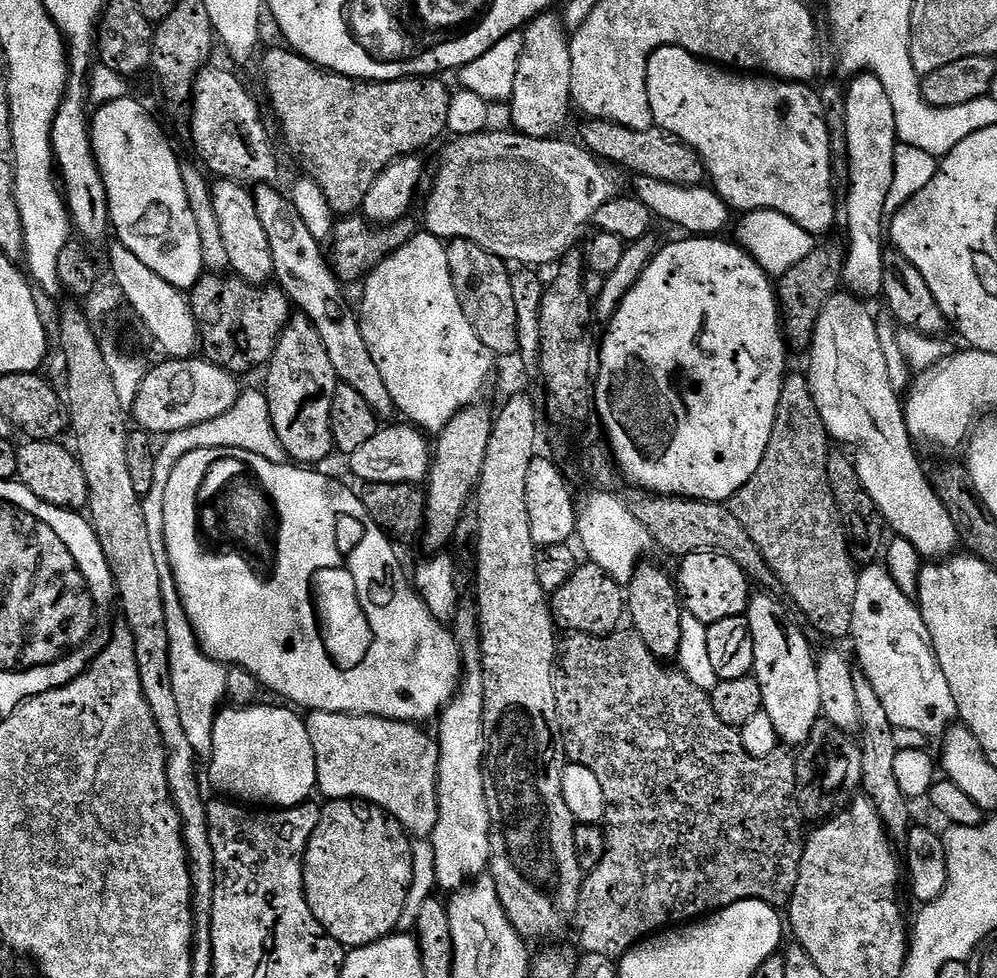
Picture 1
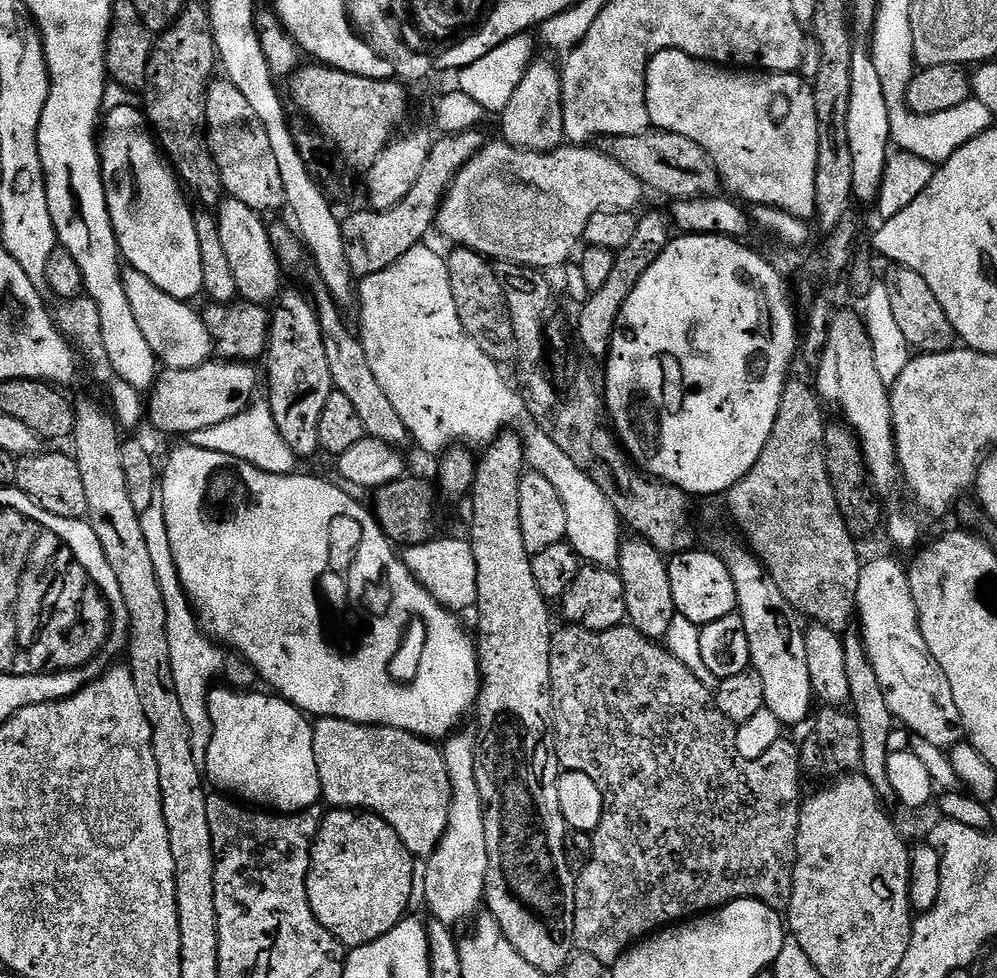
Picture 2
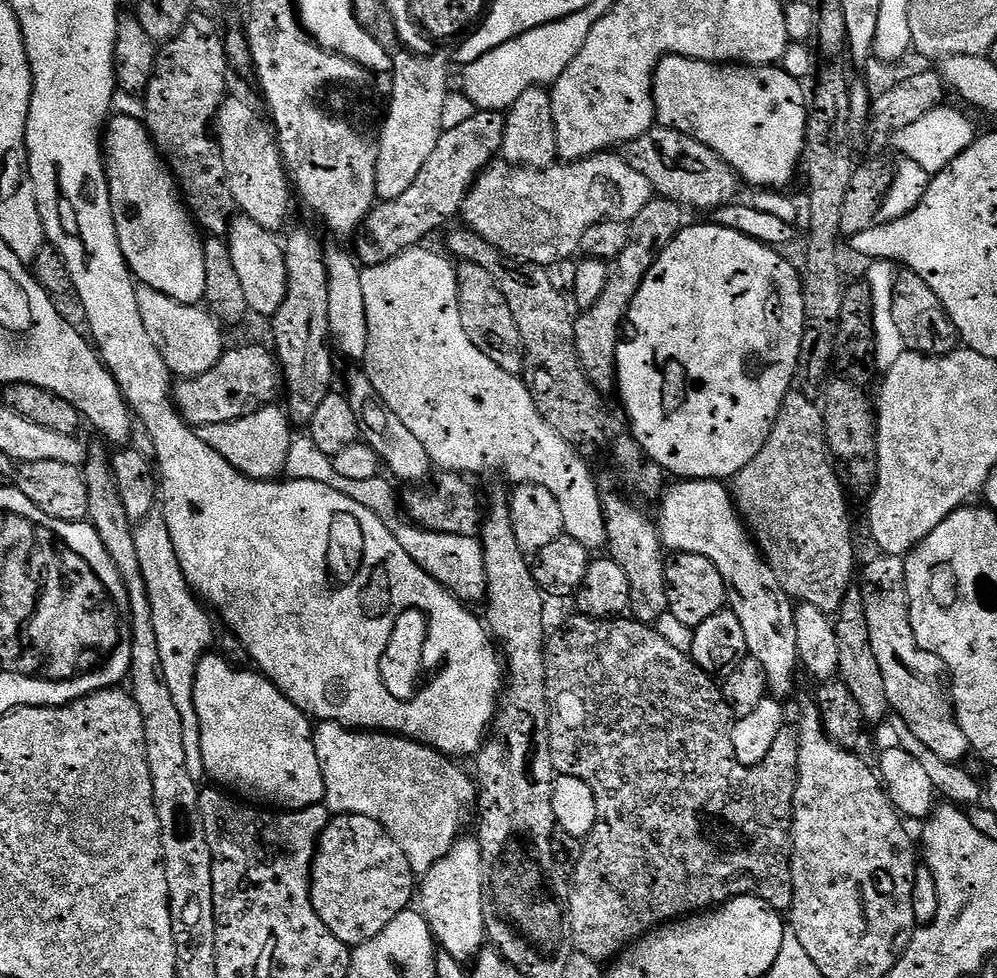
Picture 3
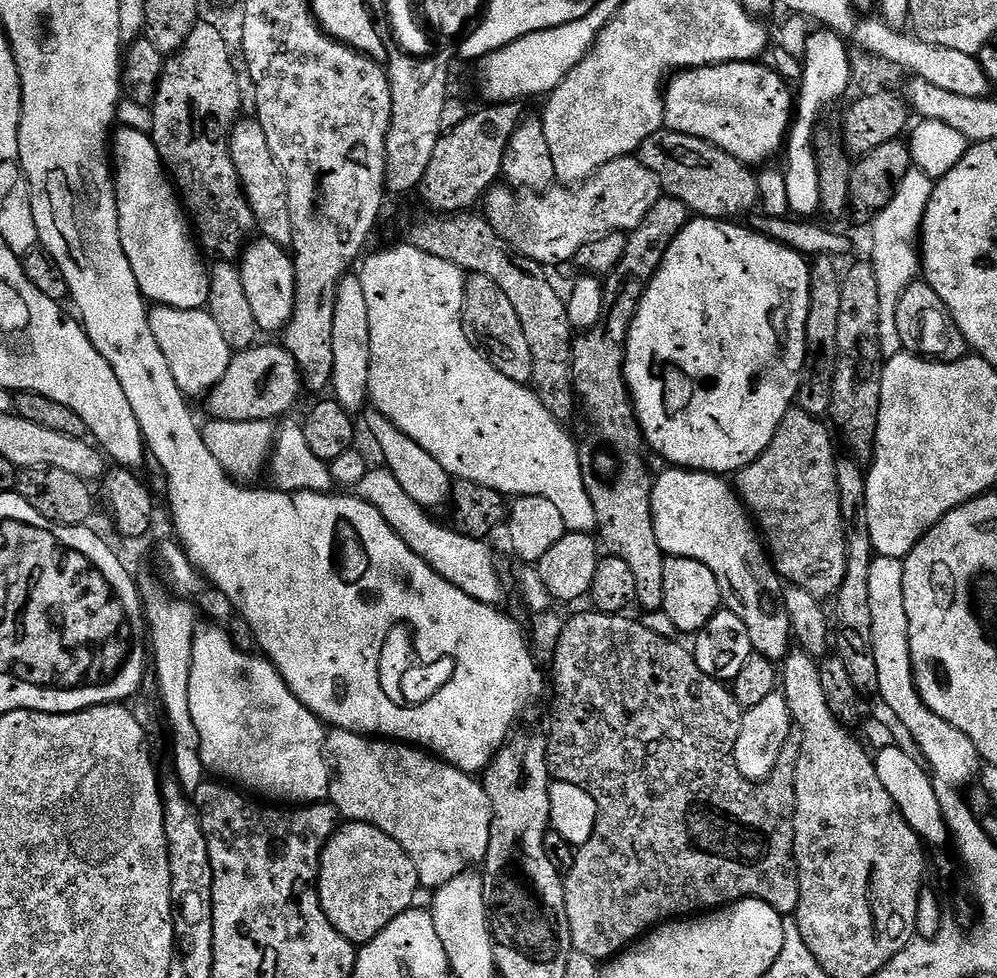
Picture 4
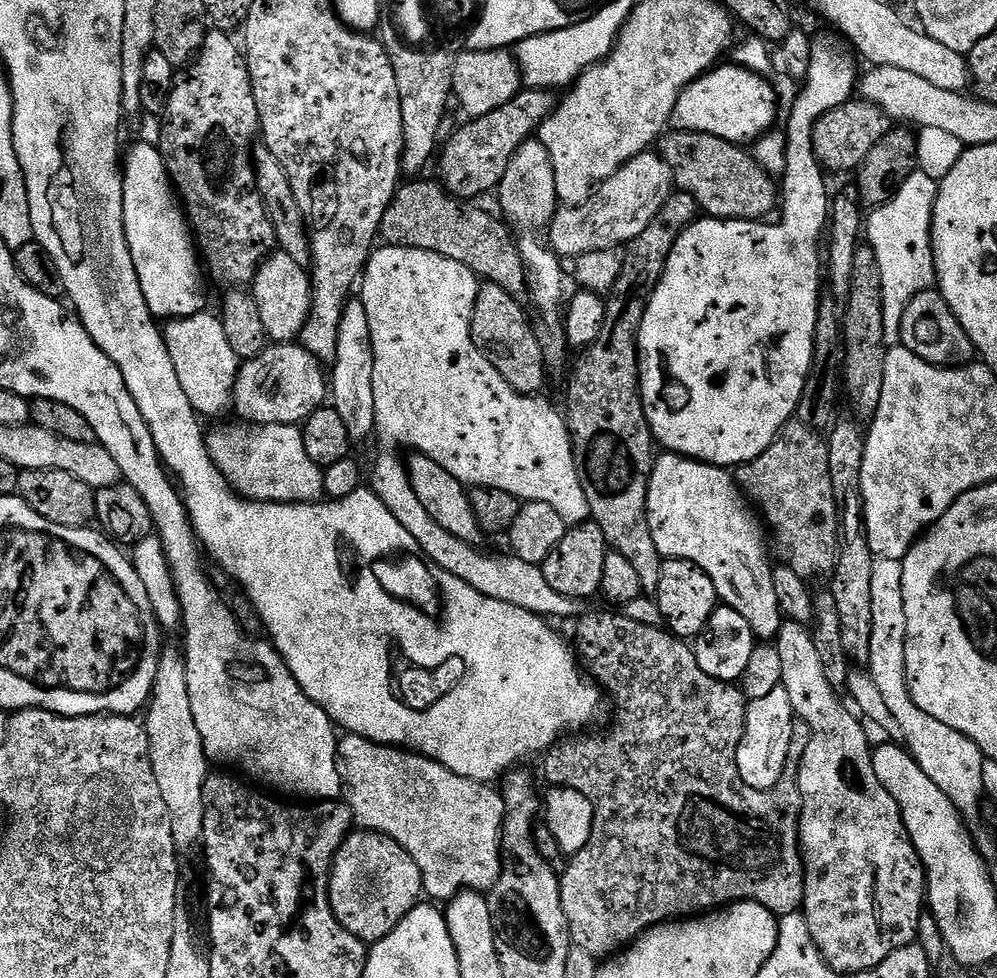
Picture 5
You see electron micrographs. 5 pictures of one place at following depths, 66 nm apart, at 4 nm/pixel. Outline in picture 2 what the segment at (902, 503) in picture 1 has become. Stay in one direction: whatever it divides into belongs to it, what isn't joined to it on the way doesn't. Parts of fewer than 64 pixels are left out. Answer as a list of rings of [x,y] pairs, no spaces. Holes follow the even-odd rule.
[[[837,311],[832,318],[832,325],[828,331],[828,341],[823,352],[818,357],[820,369],[816,372],[814,387],[825,405],[837,408],[844,412],[843,419],[849,428],[853,429],[856,437],[860,439],[860,445],[864,451],[864,461],[868,467],[868,474],[872,478],[873,485],[883,490],[898,480],[898,465],[896,463],[896,435],[892,425],[892,397],[890,388],[883,384],[878,376],[877,367],[874,366],[874,350],[871,349],[871,340],[868,337],[867,326],[861,313]]]

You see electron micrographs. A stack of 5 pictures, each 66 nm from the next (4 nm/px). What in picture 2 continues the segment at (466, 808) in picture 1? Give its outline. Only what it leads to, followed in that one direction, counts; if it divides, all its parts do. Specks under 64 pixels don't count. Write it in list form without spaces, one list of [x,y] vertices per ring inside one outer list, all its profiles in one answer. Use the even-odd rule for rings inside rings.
[[[465,730],[443,741],[442,751],[446,770],[452,783],[450,814],[440,847],[432,851],[423,865],[426,870],[426,898],[424,903],[431,917],[449,926],[457,926],[463,920],[471,921],[481,911],[484,900],[484,883],[488,877],[488,855],[486,854],[486,822],[484,803],[476,781],[476,758],[478,740]]]

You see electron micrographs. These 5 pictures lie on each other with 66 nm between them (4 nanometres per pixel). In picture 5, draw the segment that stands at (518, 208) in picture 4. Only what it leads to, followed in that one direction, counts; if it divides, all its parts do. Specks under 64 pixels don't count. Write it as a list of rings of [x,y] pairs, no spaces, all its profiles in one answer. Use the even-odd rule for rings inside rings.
[[[649,150],[630,158],[605,184],[593,191],[592,196],[586,202],[564,206],[559,209],[547,230],[548,243],[553,251],[561,258],[575,258],[582,254],[590,254],[594,250],[606,250],[607,248],[620,248],[631,244],[650,222],[666,206],[668,199],[672,197],[674,185],[672,183],[672,171],[670,166],[655,151]]]

